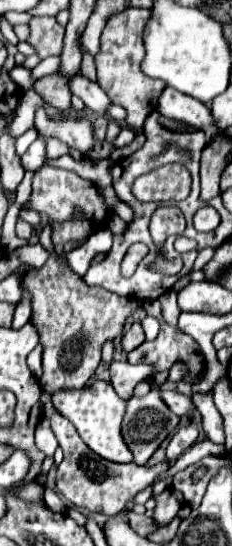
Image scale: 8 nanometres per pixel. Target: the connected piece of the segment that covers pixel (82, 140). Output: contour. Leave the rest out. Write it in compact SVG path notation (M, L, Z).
M41 106L35 108L35 126L45 136L57 136L65 140L69 146L77 148L79 152L89 152L93 148L93 130L91 122L85 118L65 118L65 120L51 120L43 112Z

